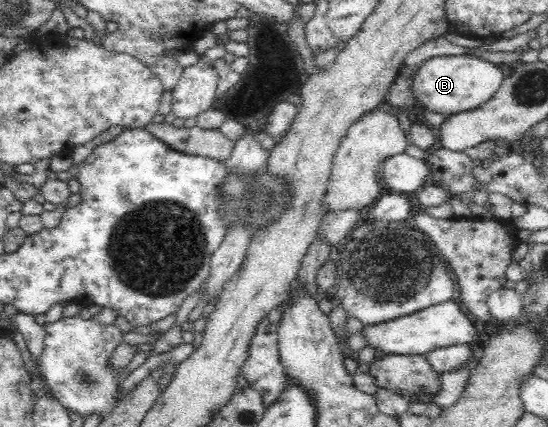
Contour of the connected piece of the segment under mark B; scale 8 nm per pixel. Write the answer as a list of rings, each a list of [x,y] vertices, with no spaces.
[[[474,55],[436,56],[417,66],[410,77],[409,88],[417,104],[447,117],[485,104],[499,89],[504,77],[505,67]]]

